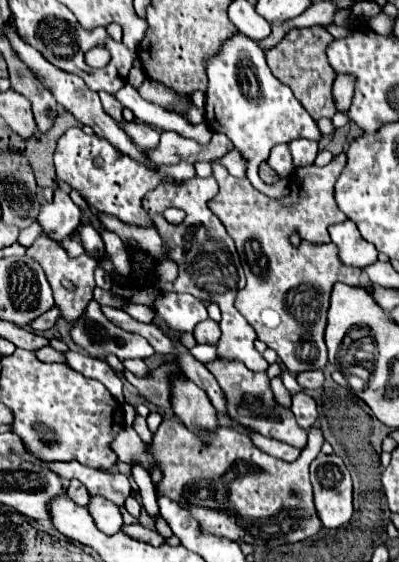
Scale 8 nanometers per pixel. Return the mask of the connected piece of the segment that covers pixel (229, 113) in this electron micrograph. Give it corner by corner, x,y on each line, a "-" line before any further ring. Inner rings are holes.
238,33
228,39
220,51
220,55
208,61
208,91
206,91
206,113
204,121
212,131
220,131
230,137
240,155
246,161
246,177
248,181
268,197
286,197
286,183
266,185
258,177
258,165
268,159
268,153
278,143
288,143
300,137
320,139
320,131
316,121
306,113
306,109
298,103
284,83
280,83
266,65
264,51
256,41
250,41
246,35
-
252,91
252,99
246,95

